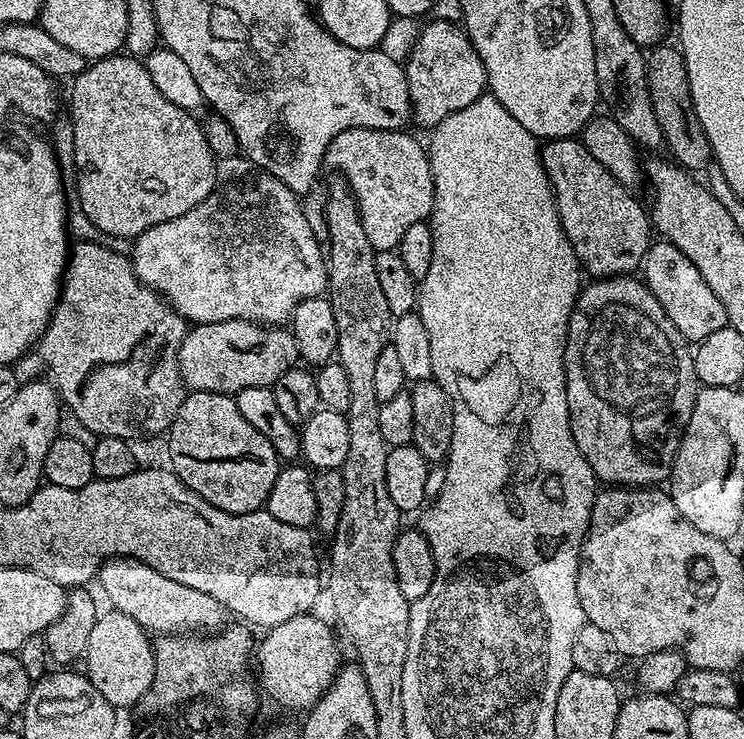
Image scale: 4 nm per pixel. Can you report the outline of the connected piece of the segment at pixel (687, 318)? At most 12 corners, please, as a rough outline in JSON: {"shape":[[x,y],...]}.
{"shape":[[649,243],[642,279],[689,342],[728,327],[698,266]]}

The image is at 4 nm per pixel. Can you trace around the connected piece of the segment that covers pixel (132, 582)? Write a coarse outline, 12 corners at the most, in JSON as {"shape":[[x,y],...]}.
{"shape":[[140,560],[98,573],[115,611],[149,634],[215,634],[229,623],[210,594]]}

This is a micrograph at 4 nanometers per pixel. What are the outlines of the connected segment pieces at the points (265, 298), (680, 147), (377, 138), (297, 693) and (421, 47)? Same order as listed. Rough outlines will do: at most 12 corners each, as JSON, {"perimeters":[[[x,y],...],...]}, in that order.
{"perimeters":[[[278,178],[221,183],[130,244],[192,324],[280,326],[328,287]],[[647,53],[650,102],[667,151],[693,174],[713,163],[684,55]],[[408,130],[328,143],[376,252],[432,215],[428,154]],[[290,618],[254,648],[280,708],[316,705],[342,667],[333,625]],[[433,19],[404,62],[413,123],[431,130],[485,93],[466,32]]]}

